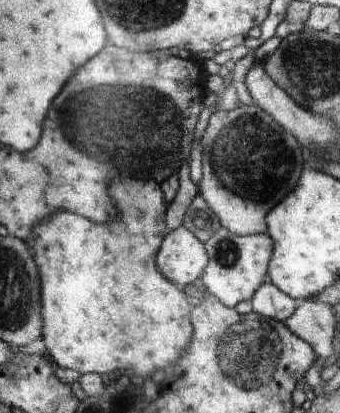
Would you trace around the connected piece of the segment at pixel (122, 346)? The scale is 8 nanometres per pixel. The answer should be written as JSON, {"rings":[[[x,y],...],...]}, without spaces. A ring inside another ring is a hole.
{"rings":[[[116,178],[116,180],[110,182],[110,198],[114,198],[114,204],[118,206],[118,218],[114,222],[96,224],[96,222],[90,222],[90,220],[86,220],[78,214],[62,210],[62,212],[56,212],[56,218],[53,215],[46,223],[39,224],[33,230],[33,236],[25,242],[26,247],[30,246],[30,250],[34,250],[34,258],[38,258],[38,268],[42,270],[42,318],[46,318],[46,330],[42,330],[44,346],[48,350],[47,354],[50,354],[50,358],[58,364],[58,367],[74,370],[81,376],[84,375],[84,372],[108,374],[114,368],[132,370],[140,376],[146,376],[154,368],[166,366],[168,362],[172,364],[172,362],[182,358],[182,354],[188,348],[192,334],[194,334],[190,319],[192,306],[190,306],[189,297],[185,292],[178,288],[174,282],[168,282],[156,268],[156,254],[160,250],[163,236],[169,232],[165,220],[167,206],[164,204],[164,194],[160,190],[160,185],[152,181],[144,182],[144,180],[132,180],[132,178]]]}

